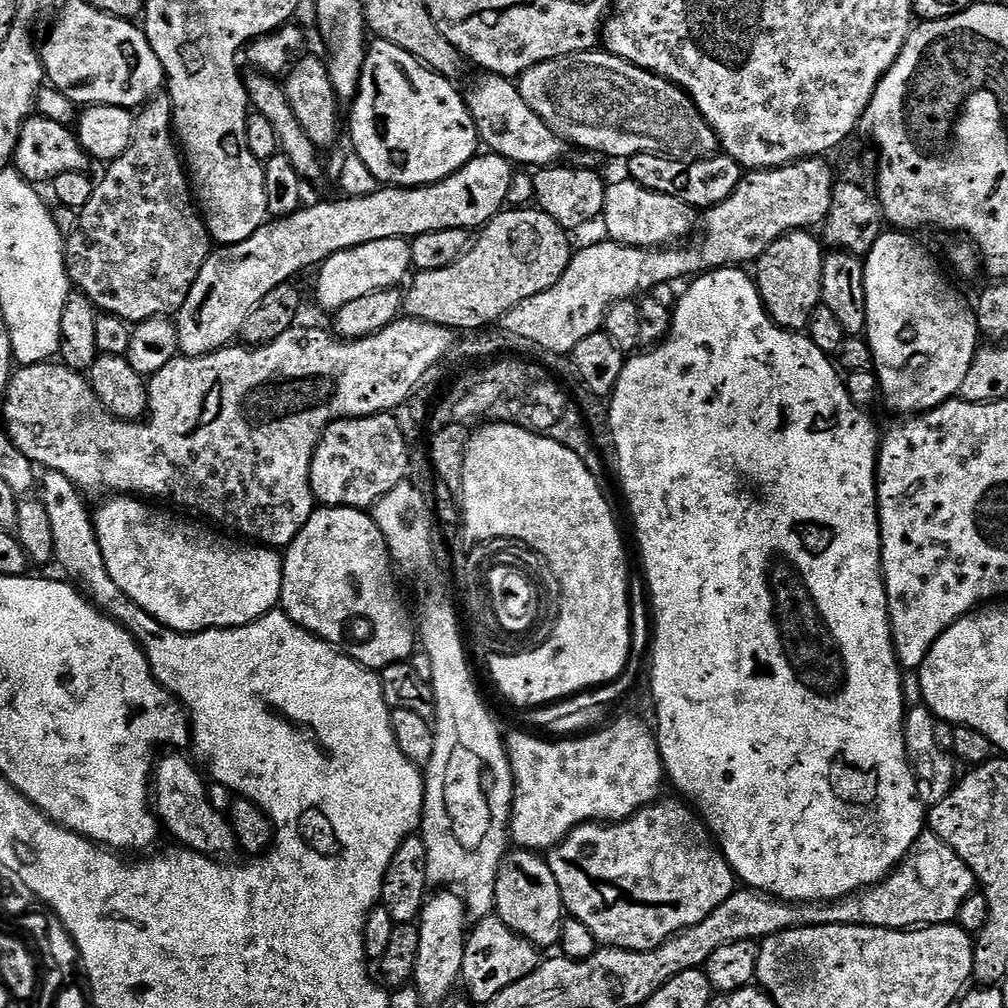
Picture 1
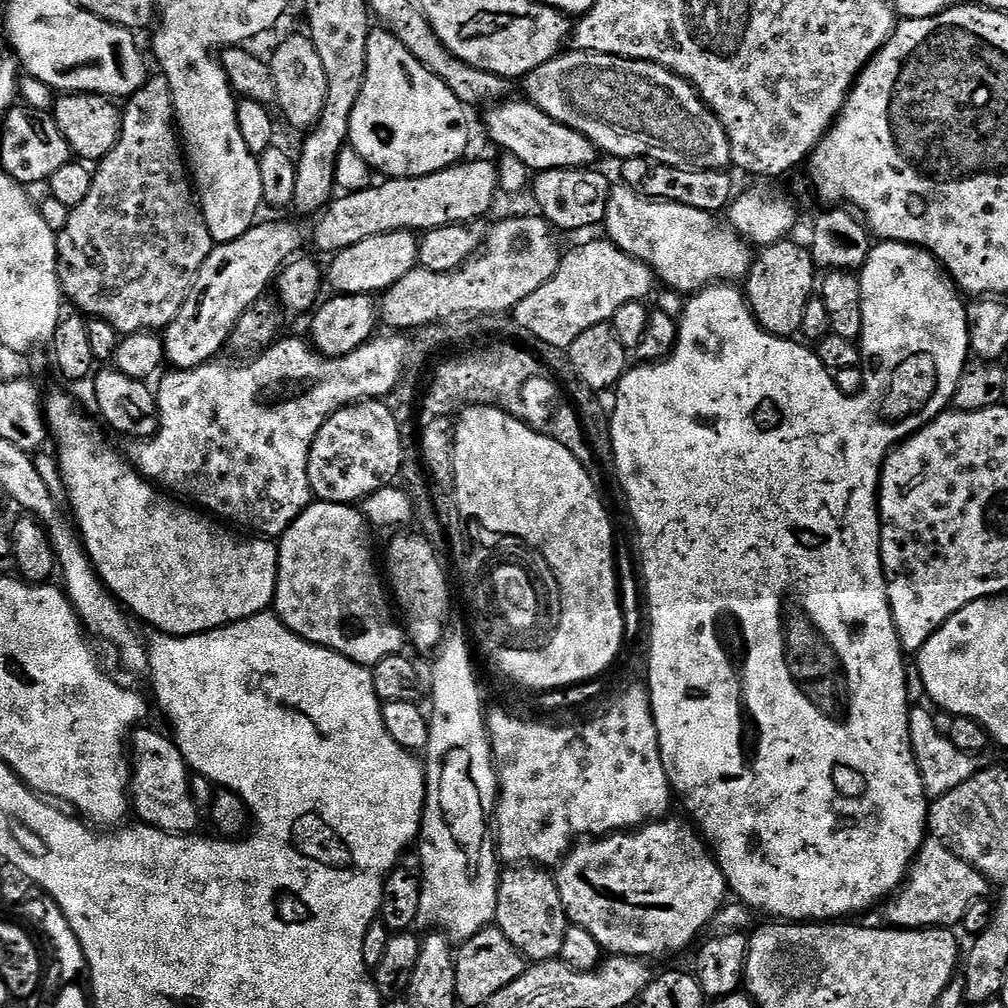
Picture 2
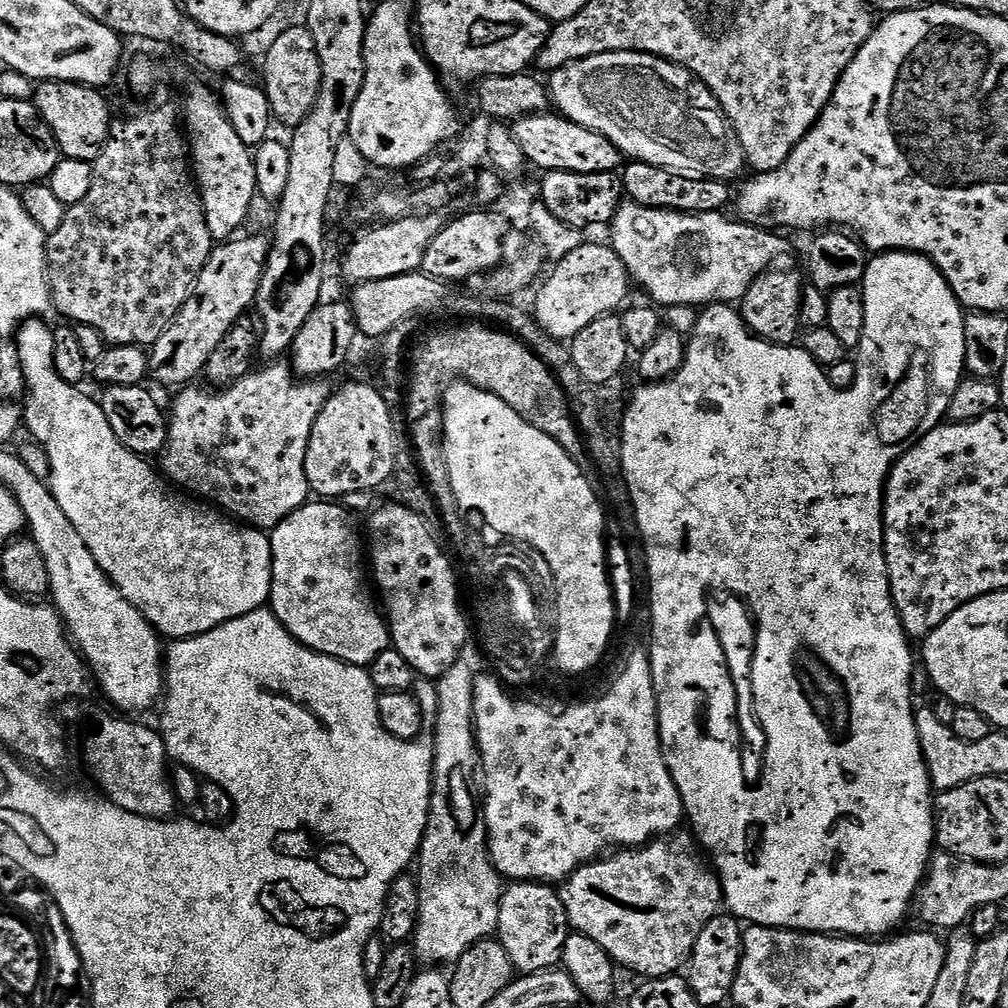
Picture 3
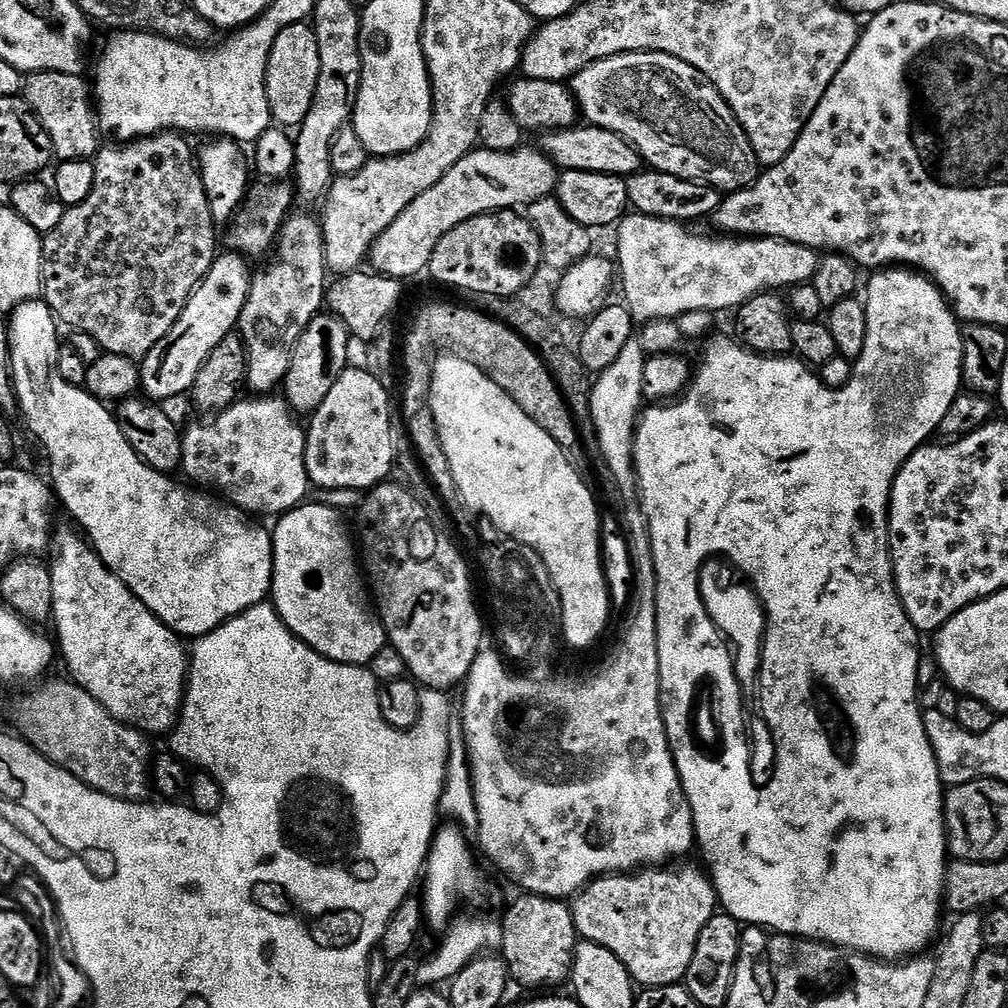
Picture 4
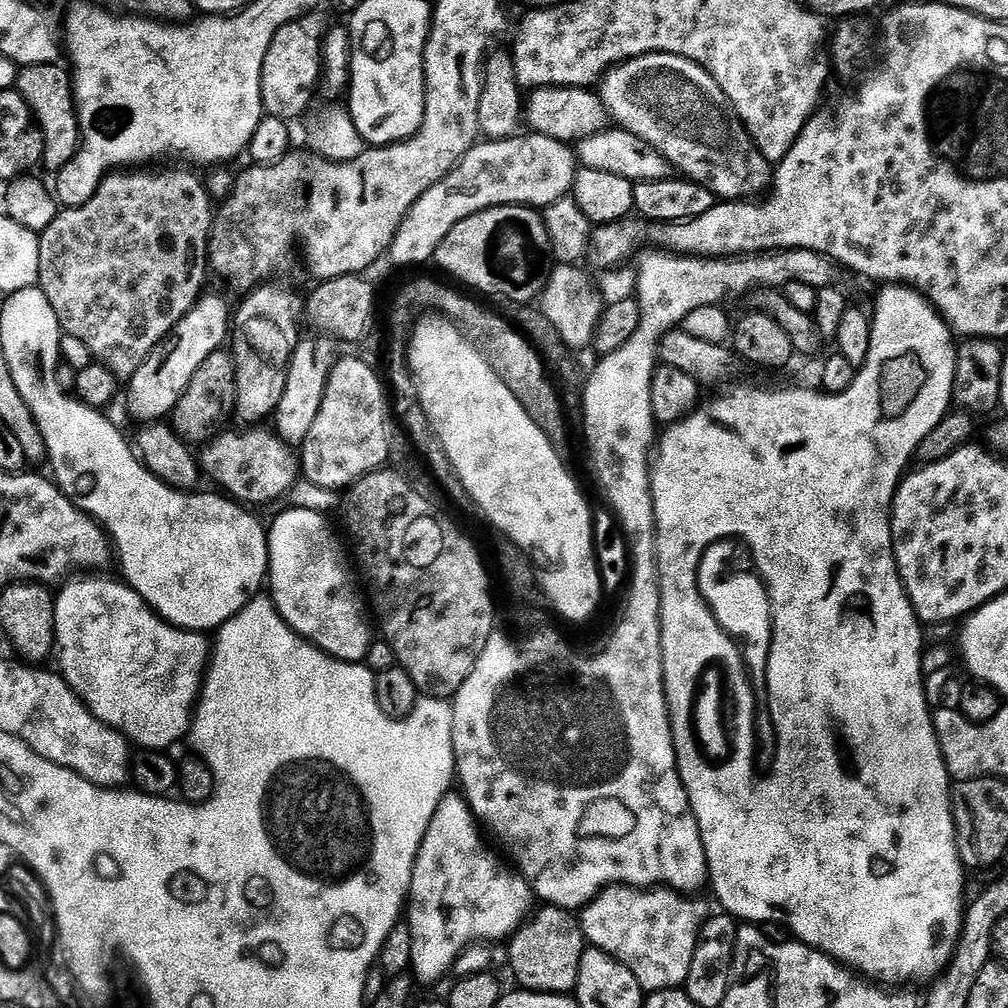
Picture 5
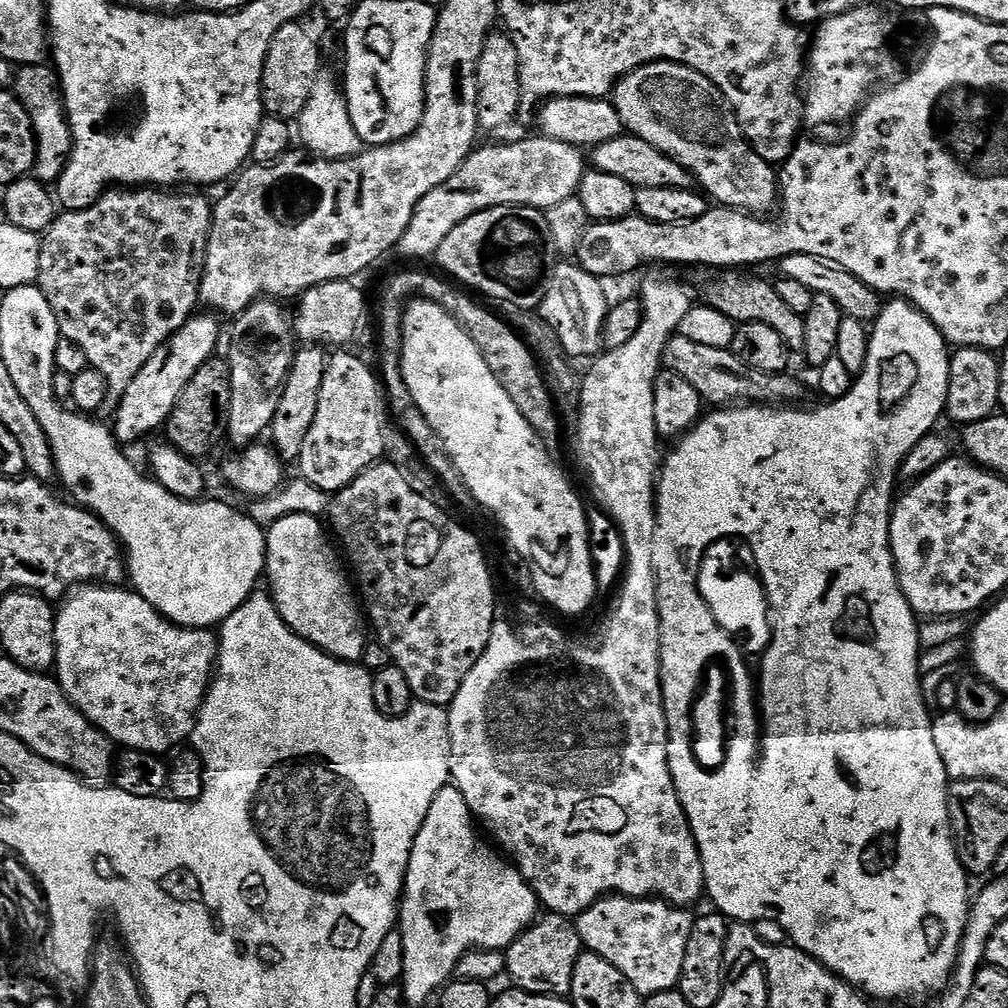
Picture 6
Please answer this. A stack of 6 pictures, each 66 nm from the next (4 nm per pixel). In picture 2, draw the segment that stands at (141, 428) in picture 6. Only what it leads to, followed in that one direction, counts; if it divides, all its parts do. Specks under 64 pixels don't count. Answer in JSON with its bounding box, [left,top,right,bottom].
[163,222,304,369]

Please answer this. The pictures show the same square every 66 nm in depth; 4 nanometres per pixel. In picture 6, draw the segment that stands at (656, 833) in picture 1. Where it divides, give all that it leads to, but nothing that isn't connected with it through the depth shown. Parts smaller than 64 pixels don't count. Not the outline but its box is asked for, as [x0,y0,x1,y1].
[575,896,694,997]

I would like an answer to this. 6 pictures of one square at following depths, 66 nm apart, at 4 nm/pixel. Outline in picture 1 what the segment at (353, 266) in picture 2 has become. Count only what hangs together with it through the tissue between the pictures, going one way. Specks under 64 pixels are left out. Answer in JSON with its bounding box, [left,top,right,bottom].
[316,238,412,314]

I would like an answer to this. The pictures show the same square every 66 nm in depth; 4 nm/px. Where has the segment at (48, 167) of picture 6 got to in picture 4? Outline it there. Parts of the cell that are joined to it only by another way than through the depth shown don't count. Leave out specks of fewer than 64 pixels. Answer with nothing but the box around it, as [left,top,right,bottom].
[22,72,102,162]

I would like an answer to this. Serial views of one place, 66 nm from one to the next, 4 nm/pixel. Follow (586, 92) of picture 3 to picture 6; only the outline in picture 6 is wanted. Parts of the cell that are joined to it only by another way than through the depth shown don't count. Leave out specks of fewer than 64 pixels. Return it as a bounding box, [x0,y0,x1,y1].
[614,60,777,214]

